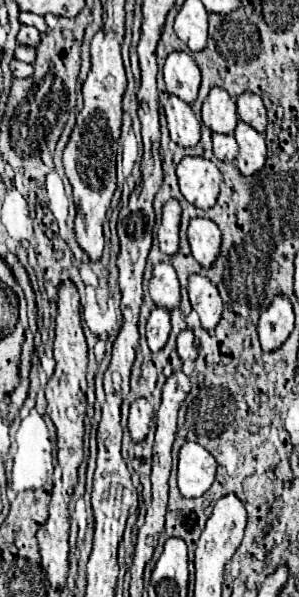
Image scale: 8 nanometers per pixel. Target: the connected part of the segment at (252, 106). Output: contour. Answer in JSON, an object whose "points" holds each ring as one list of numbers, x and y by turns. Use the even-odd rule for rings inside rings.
{"points":[[243,92,237,98,237,114,245,124,253,126,257,132,265,132,265,126,267,126,265,106,263,106,263,100,257,94]]}

